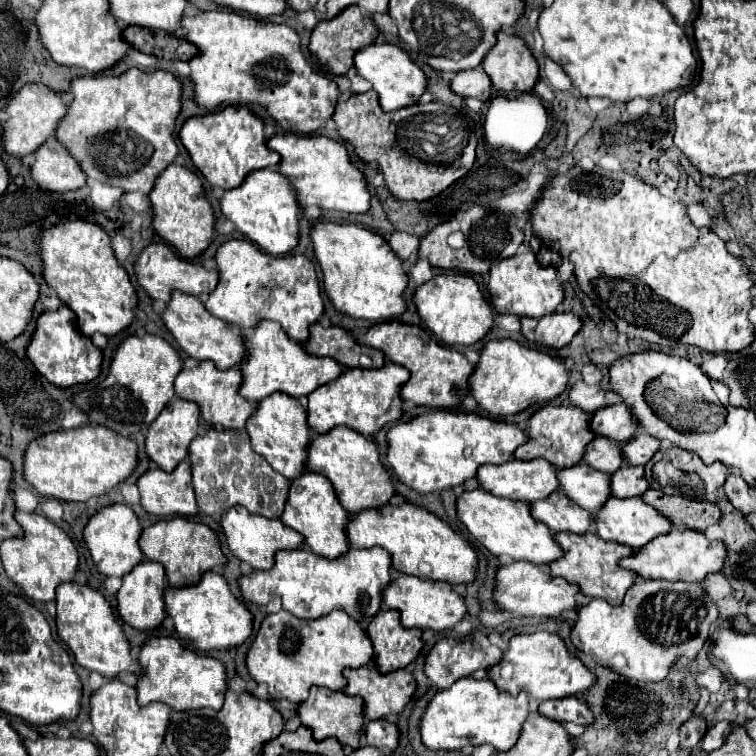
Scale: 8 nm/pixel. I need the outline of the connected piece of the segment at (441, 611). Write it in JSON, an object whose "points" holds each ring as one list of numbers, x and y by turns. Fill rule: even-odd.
{"points":[[396,575,396,579,382,593,384,605,388,609,396,609,402,615,402,623,406,627,444,631,454,627,466,615,464,599,444,581,428,581,410,575]]}

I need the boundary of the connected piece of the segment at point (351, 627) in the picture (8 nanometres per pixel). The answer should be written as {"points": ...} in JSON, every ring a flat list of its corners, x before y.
{"points":[[282,609,274,615,268,615,262,621,262,627,256,635,256,641,254,641,252,649,248,651,246,665,248,665,252,679,256,683,268,687,268,693,272,699,288,699,288,701,300,705,300,701,308,699,308,691,312,685,328,687,332,691,342,691,346,685,342,671,346,667,356,669,356,667,368,665,372,659,374,659,372,641,368,639,366,629,360,623,356,623,350,615,336,611,336,613,330,613,326,617,318,617,318,619,298,619,292,613]]}

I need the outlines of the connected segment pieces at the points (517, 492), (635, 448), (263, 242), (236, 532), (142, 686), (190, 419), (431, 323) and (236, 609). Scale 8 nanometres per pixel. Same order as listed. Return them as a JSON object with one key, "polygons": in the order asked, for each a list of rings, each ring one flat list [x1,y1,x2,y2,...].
{"polygons":[[[538,457,532,461,518,461,512,459,502,465,482,465,478,471,478,479,482,489,492,491,498,497,508,497,508,499,522,499,528,503,536,503,540,499,546,499,548,495,560,491,560,481,556,477,558,467,554,467,550,461]],[[640,431,632,441,628,441,628,445,622,445,622,449,624,449,624,461,626,463,646,465,654,457,654,453,658,453,662,447,660,447,658,439]],[[262,169,252,171,244,183,228,193,224,193,222,213,230,219,240,233,244,233,252,243,256,243,262,251,270,255,286,255,298,245,300,239,300,203,296,199,294,187,286,181,284,175,276,169]],[[232,507,228,513,222,515,222,529,228,539,230,551,244,563,252,565,254,569,270,569,274,565,274,555,284,549,300,549,304,545,304,537,298,531,286,527,280,519,266,519,256,513,248,513,244,507]],[[174,637,148,639,140,651,138,661,144,667,144,673,138,675,138,685,136,685,140,705,160,701,176,711,202,709,202,707,220,709,224,705,226,665,222,661,214,657,198,655,192,649,186,649]],[[176,397,174,401,170,401,164,407,164,411,148,427,148,435,146,435,146,453,148,453,148,457,154,463,158,463,160,469,174,471,176,465,182,459,186,459,188,445,198,435,198,421,200,421,200,409,198,409,196,403,180,399,180,397]],[[442,273,436,279,424,283,414,293,414,303,428,329,446,345,468,347,484,339,494,327,494,309,484,299,478,283,466,273]],[[208,571,198,585,168,587,164,601,166,613,170,613,170,617,174,619,180,639,188,641,200,651,224,651,238,647,252,635,252,613,240,599,232,595,228,581,216,571]]]}

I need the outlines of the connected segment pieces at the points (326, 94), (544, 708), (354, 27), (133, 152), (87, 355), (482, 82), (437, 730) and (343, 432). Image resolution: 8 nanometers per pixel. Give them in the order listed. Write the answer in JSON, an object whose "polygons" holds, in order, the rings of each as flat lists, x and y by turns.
{"polygons":[[[208,11,194,17,184,17,182,27,188,29,188,41,198,45,200,53,190,61,192,79,196,85,196,103,210,111,222,105,244,105,266,109,282,129,308,135,316,133,334,115,338,103,338,85,314,69,300,49,300,37,288,25,262,21,248,13,236,11]],[[564,697,564,699,544,701,538,707,538,711,546,717,556,719,556,721,574,721,578,725,592,725,594,723,594,713,578,697]],[[352,5,352,7,344,9,340,15,336,15,334,19,320,21,316,25,316,29,312,31,312,37,310,37,310,53,322,65,330,67,334,75,346,75,354,67,354,55,362,47,372,45,378,35,380,35,380,29,376,27,376,23,370,17,364,17,356,5]],[[130,69,120,77,90,75,72,81,74,101,68,105,66,117,56,129,56,139,76,157,90,179,108,185,118,185,124,191,150,193,158,175,176,159,178,145,174,141,176,117,182,109,182,83,168,71,140,71]],[[60,307,58,311,46,311,38,317,36,331,28,345,28,357,52,385,62,389,94,381,100,375,102,367,102,351,92,343,90,337,80,333,76,315,68,307]],[[476,67,456,73,452,79,452,91,460,97,476,97,480,101,488,101,492,97,492,81,482,67]],[[462,677,456,681,450,689,444,689,436,693,436,697,430,701,422,723,422,743,428,749,462,749,466,745,484,745,490,743,498,751,508,751,516,745,522,725,528,719,530,699,528,693,522,689,518,695,500,691,496,683,488,677,474,679,474,677]],[[348,427,332,429,332,433,316,435,312,439,308,449,308,469,332,481,342,507,352,515,364,509,384,507,396,495,392,475,388,467,382,463,376,443]]]}

